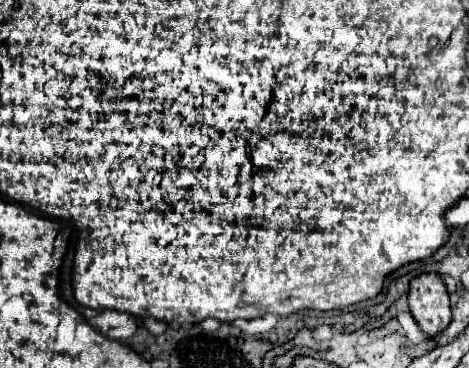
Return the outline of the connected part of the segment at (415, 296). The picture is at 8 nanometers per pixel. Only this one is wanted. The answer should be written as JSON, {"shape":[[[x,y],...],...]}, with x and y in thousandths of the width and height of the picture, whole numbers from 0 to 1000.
{"shape":[[[900,745],[878,761],[870,799],[874,848],[908,918],[930,918],[964,875],[955,788],[934,745]]]}

